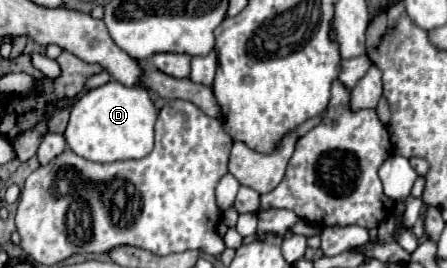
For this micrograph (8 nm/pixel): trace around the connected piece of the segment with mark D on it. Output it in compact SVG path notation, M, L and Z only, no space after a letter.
M109 81L101 87L89 89L75 101L65 129L65 139L71 151L89 161L109 163L121 159L141 159L151 153L155 119L157 109L145 87L127 87L119 81Z

